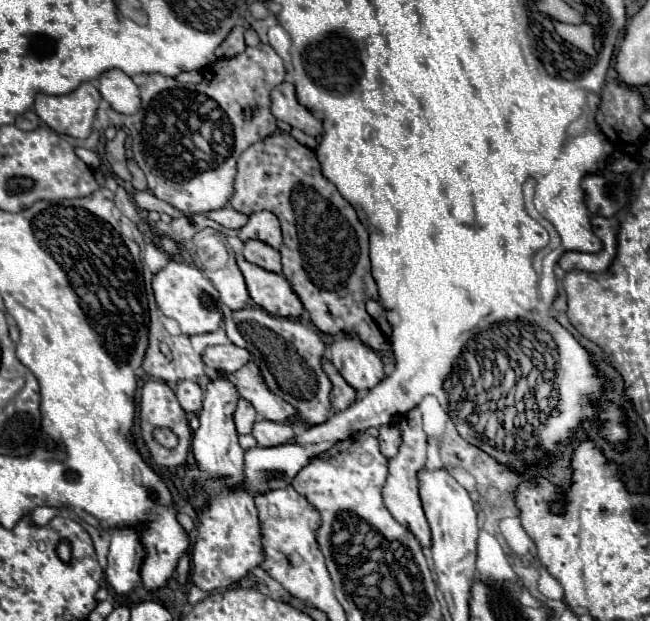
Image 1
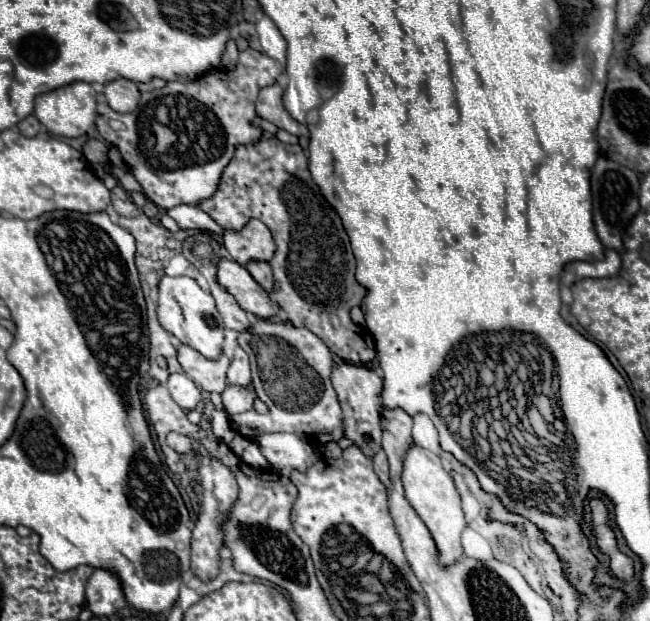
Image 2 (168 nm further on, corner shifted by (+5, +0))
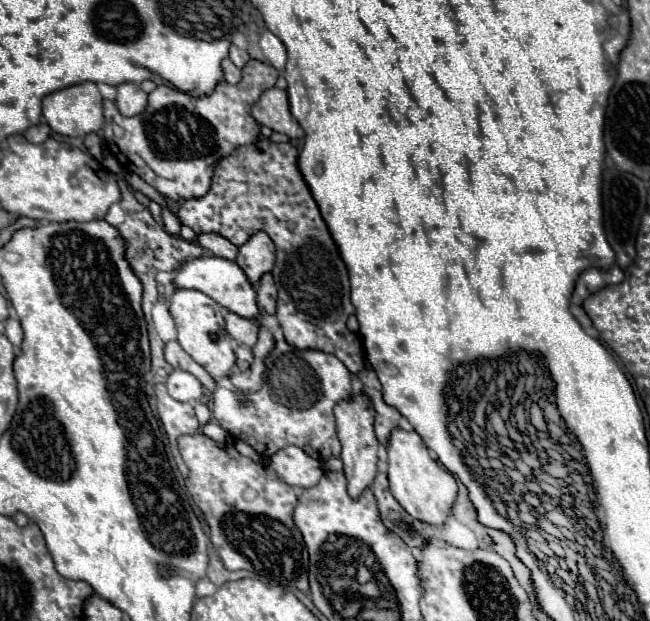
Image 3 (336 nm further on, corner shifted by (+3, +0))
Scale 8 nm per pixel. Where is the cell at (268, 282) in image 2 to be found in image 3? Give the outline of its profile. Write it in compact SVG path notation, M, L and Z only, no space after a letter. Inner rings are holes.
M266 273L262 279L260 279L260 285L256 289L256 303L258 307L268 313L268 315L274 315L276 311L276 285L274 285L274 279L270 273Z

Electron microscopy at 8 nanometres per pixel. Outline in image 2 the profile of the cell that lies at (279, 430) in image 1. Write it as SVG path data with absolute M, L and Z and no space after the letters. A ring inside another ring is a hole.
M262 433L254 439L254 445L258 445L274 469L306 471L318 459L318 451L292 433Z

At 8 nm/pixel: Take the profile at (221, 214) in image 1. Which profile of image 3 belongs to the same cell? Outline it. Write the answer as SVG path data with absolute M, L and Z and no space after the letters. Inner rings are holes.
M202 233L198 235L200 237L200 245L208 251L212 251L216 257L222 257L222 259L230 259L234 261L236 259L236 253L238 253L238 247L232 245L228 239L216 235L216 233Z

